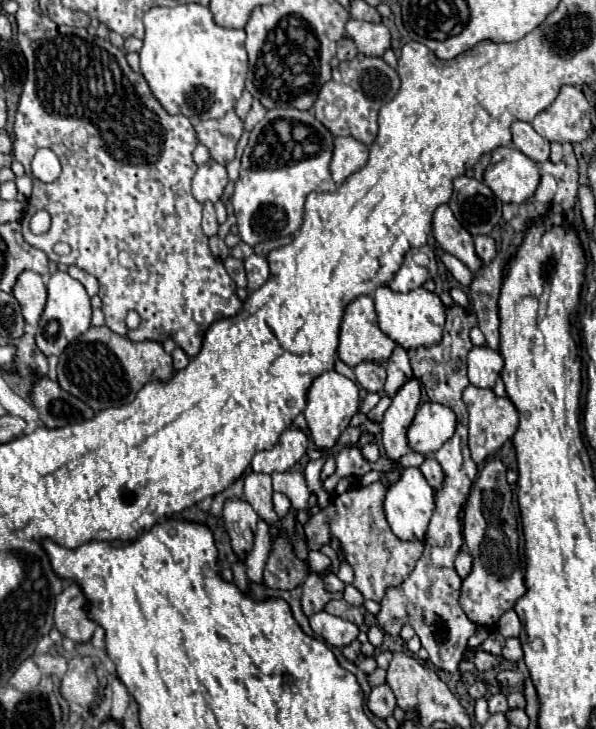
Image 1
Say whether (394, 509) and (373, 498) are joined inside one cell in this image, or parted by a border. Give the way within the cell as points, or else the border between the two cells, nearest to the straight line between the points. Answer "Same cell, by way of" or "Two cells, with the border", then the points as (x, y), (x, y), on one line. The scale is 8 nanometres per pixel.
Two cells, with the border (388, 487), (384, 501), (384, 513), (393, 534), (399, 540), (423, 540)

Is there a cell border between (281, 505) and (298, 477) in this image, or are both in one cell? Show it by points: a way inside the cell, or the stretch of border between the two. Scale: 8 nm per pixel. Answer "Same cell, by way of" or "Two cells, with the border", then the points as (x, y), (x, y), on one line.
Two cells, with the border (274, 492), (280, 492), (281, 494), (285, 494), (285, 496), (287, 496), (287, 498), (289, 498), (289, 500), (291, 501), (292, 509)

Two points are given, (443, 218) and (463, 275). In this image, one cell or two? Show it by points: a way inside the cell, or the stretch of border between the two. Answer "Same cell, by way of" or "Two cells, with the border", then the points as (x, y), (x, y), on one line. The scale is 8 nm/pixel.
Two cells, with the border (441, 252), (452, 254), (455, 258), (461, 260), (472, 272)

